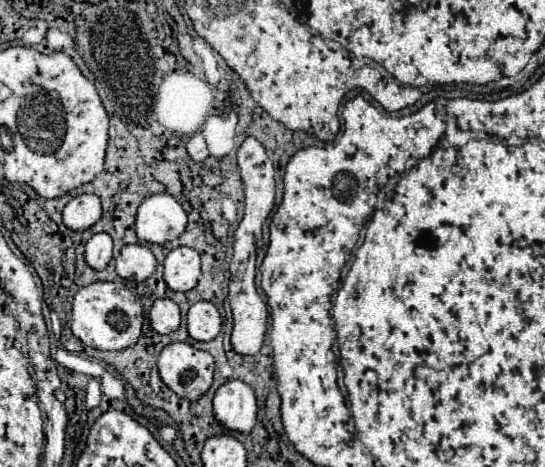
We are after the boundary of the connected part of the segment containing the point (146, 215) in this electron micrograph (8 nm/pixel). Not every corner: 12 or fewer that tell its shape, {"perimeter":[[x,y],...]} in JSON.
{"perimeter":[[168,193],[138,207],[136,233],[168,243],[186,229],[182,205]]}

